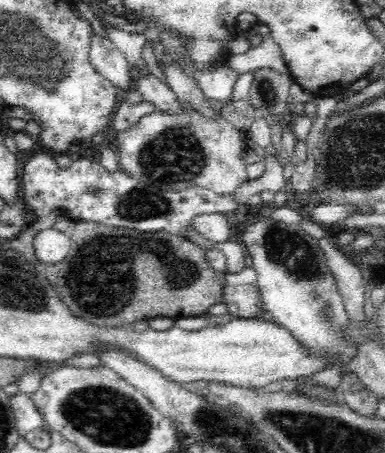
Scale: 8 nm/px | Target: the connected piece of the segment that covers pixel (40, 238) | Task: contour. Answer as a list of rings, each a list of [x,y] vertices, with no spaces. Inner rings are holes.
[[[51,228],[40,231],[33,239],[33,246],[40,262],[54,265],[68,255],[71,241],[69,234]]]

